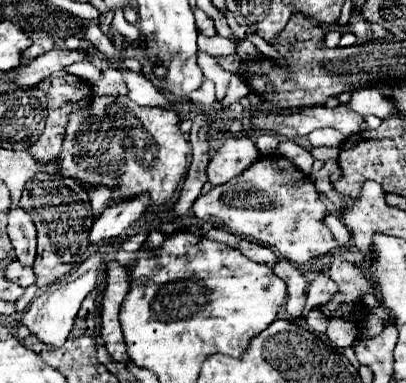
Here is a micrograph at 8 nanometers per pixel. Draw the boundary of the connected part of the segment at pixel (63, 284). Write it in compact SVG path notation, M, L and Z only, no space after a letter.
M99 247L95 253L91 253L83 263L79 263L73 271L69 271L65 277L61 277L59 281L55 281L53 285L47 285L41 289L41 295L35 297L35 301L29 305L29 311L23 315L21 323L29 327L29 331L33 335L37 335L39 341L43 343L49 343L49 345L55 345L55 347L61 347L73 327L73 321L75 321L75 315L81 307L81 301L97 287L97 281L99 281L99 273L103 271L105 267L105 249Z

